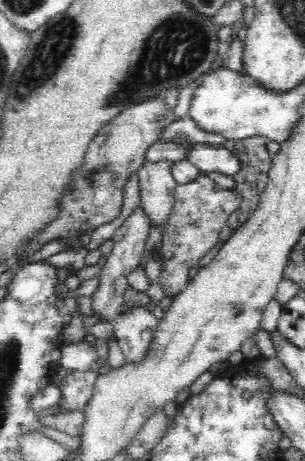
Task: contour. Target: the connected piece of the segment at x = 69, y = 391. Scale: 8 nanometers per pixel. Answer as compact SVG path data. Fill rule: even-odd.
M94 370L84 375L76 372L65 373L66 379L61 387L62 405L67 405L71 411L84 409L87 406L87 400L94 394L96 377L100 372Z

